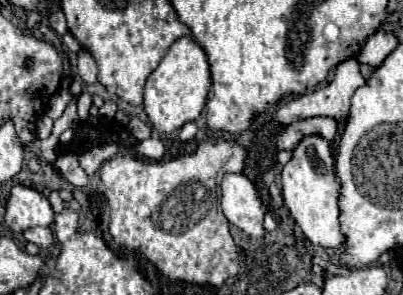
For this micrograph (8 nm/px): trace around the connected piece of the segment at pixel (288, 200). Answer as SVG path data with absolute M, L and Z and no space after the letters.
M311 134L301 138L301 142L293 148L291 160L283 166L281 172L283 182L283 200L291 212L291 218L303 230L303 236L313 246L323 248L339 248L345 242L345 236L339 228L339 182L335 176L333 156L329 142L319 134Z

